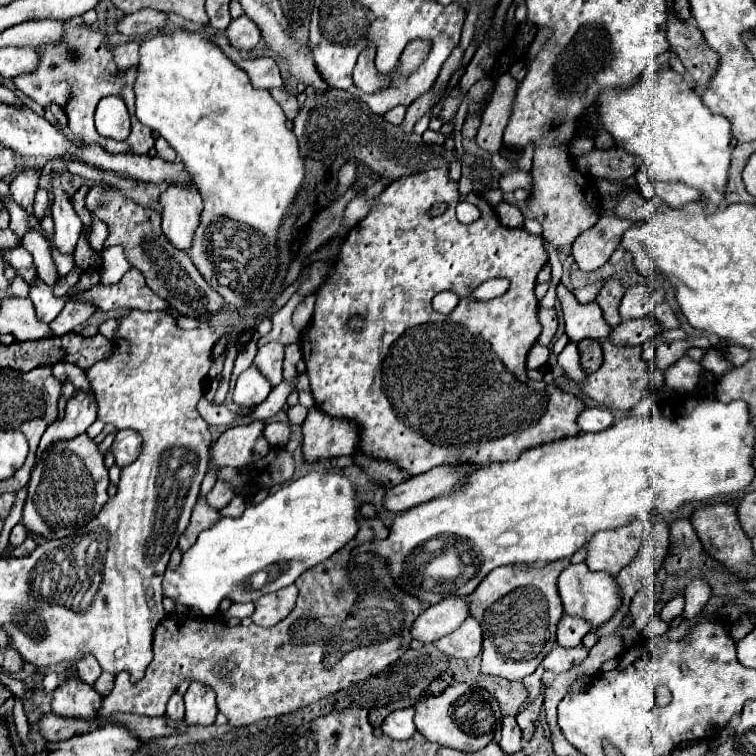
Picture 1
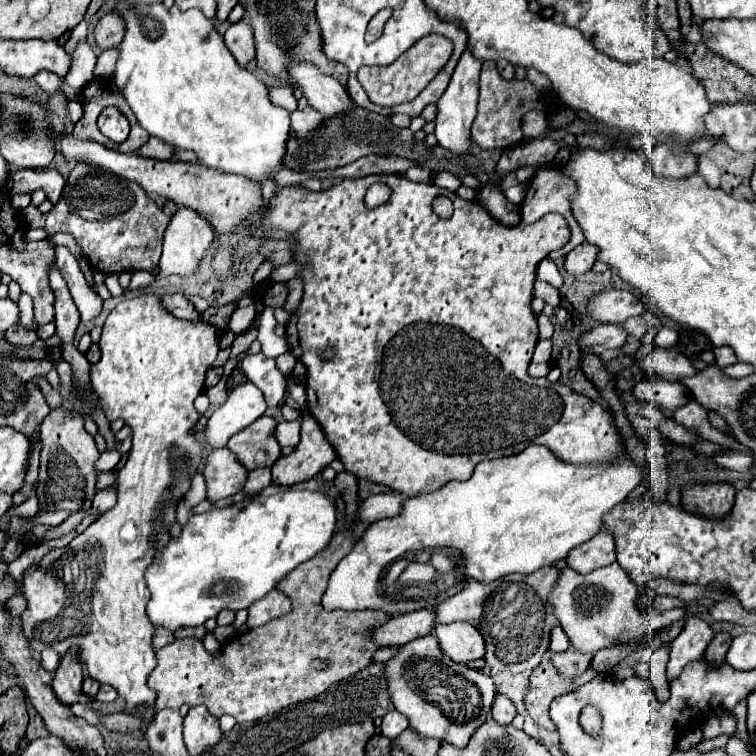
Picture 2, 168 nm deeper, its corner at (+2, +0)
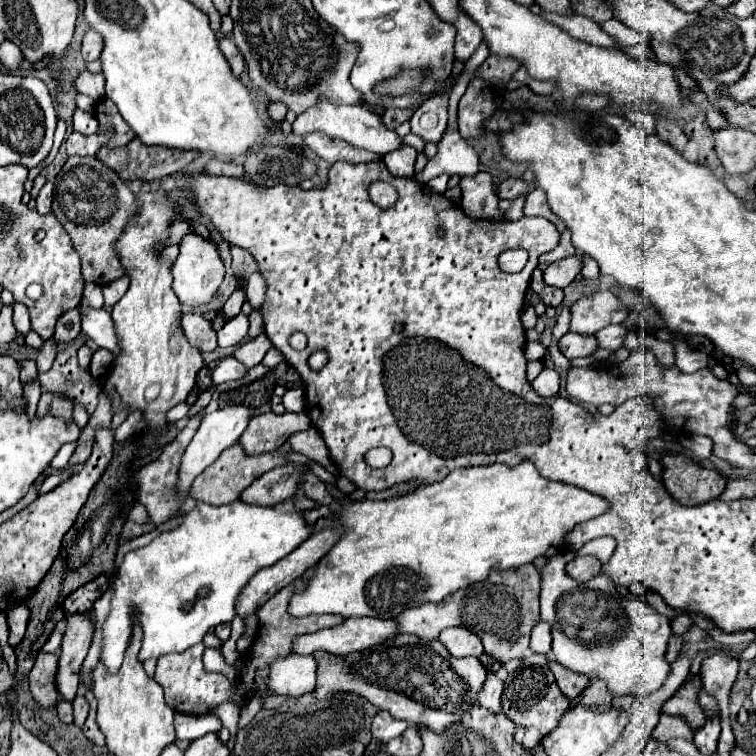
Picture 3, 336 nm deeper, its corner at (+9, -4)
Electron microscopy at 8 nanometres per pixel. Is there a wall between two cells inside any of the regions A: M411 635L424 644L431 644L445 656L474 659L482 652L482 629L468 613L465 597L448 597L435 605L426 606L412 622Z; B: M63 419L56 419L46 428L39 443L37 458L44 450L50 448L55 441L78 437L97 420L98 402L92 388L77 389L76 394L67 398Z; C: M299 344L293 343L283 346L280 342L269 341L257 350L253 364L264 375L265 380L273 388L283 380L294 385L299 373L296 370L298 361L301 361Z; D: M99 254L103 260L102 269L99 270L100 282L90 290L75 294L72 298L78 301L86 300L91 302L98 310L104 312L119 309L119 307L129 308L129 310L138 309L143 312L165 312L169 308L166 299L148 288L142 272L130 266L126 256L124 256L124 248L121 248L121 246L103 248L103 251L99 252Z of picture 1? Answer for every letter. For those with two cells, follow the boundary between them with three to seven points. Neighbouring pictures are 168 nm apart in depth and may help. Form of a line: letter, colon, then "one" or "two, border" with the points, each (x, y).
A: two, border (469, 616), (454, 630), (437, 638), (431, 644)
B: one
C: two, border (285, 346), (282, 360), (283, 379)
D: two, border (131, 267), (115, 283), (106, 285), (100, 282)

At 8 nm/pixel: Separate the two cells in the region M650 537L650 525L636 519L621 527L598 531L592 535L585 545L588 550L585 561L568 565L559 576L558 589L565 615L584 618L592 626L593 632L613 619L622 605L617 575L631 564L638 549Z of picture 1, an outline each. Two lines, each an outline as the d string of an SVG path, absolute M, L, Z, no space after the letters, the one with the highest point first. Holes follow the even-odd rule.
M636 519L621 527L598 531L586 542L588 553L583 562L593 572L606 571L617 576L650 537L650 525Z
M584 562L570 564L562 571L558 579L558 589L565 615L584 618L592 626L593 632L613 619L622 605L617 576L606 571L593 572Z

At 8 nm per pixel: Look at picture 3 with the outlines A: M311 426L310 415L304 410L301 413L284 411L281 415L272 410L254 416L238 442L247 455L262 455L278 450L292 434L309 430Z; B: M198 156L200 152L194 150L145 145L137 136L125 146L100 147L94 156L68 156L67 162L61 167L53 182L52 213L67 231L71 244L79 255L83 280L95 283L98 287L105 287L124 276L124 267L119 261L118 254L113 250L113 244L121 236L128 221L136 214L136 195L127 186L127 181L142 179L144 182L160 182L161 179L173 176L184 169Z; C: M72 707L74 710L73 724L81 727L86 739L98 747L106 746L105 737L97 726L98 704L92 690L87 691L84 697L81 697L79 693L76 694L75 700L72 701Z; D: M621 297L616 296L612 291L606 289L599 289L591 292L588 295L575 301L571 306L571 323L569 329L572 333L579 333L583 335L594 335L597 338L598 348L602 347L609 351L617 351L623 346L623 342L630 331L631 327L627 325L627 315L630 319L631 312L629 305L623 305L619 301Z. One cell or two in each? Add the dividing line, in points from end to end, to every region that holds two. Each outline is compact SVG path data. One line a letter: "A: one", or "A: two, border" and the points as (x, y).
A: one
B: two, border (93, 156), (114, 170), (126, 182)
C: two, border (85, 696), (84, 698), (89, 708), (81, 726)
D: two, border (626, 323), (607, 324), (593, 334)

